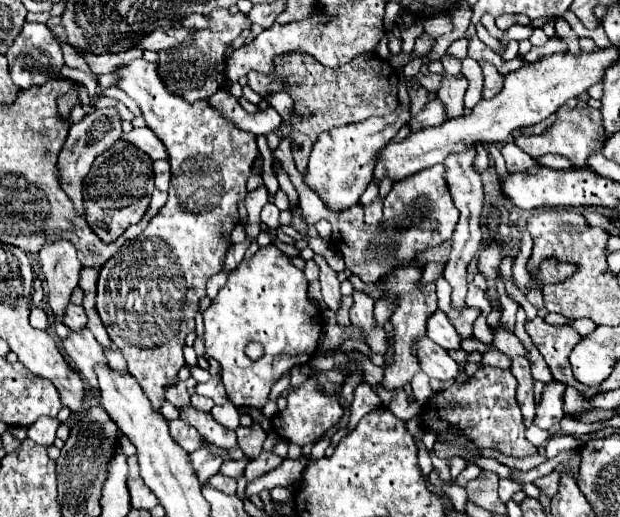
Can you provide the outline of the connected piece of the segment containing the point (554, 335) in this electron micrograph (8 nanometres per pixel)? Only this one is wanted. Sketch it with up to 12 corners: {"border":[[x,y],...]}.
{"border":[[541,317],[525,325],[555,381],[597,393],[571,373],[567,351],[581,335],[571,325],[549,325]]}

